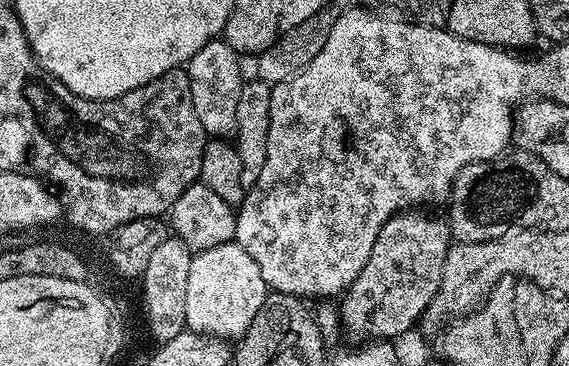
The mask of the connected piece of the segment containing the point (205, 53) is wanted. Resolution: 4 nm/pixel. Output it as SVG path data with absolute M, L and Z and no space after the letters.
M217 37L202 45L198 53L186 64L190 95L194 101L194 113L202 121L202 129L208 137L235 136L238 125L238 97L242 93L246 76L240 72L241 56L237 55L223 37Z

